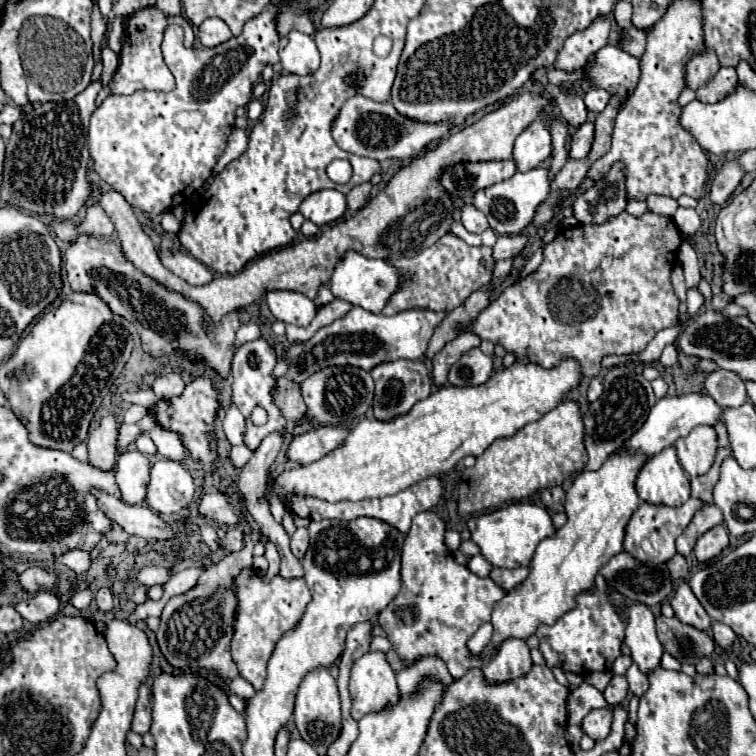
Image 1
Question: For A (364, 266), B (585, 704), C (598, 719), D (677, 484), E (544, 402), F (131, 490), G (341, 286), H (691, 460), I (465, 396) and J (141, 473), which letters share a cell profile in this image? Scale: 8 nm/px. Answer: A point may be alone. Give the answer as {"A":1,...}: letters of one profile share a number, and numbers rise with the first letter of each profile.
{"A":1,"B":2,"C":3,"D":4,"E":5,"F":6,"G":1,"H":7,"I":5,"J":6}

